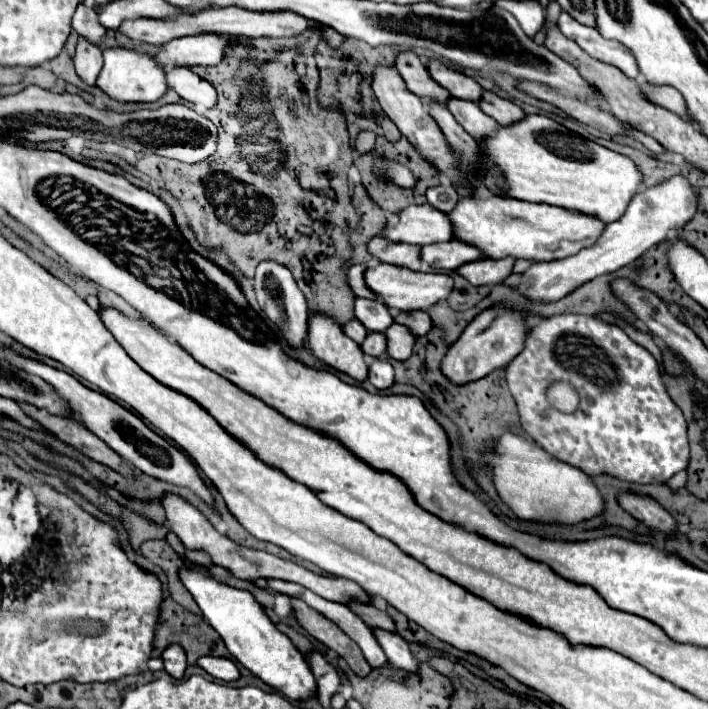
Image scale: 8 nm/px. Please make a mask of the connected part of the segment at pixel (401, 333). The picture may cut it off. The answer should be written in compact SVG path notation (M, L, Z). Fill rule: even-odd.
M392 323L386 331L386 337L388 337L388 355L392 359L398 359L398 361L404 361L412 355L412 347L416 343L416 335L410 333L408 327L400 325L400 323Z

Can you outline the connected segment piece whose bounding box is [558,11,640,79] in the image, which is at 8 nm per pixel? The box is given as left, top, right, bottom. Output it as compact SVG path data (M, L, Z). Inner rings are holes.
M560 13L560 19L558 19L558 27L560 31L568 37L568 39L574 39L588 55L592 55L594 59L598 61L604 61L604 63L610 63L618 69L624 71L624 75L636 79L638 77L638 65L636 65L636 59L634 55L618 41L614 39L604 39L600 37L600 33L596 33L596 29L590 29L586 25L580 25L576 23L568 13Z

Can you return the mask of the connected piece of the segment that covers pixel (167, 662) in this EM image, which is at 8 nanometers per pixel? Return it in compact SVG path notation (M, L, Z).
M170 645L162 653L162 659L164 659L164 669L172 677L180 679L184 675L184 671L186 671L186 653L184 653L184 649L180 645Z

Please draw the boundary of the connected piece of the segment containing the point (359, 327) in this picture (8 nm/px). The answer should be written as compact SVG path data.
M352 319L352 321L348 321L348 323L344 325L344 333L360 345L360 343L364 341L364 337L368 335L368 329L366 329L358 319Z

